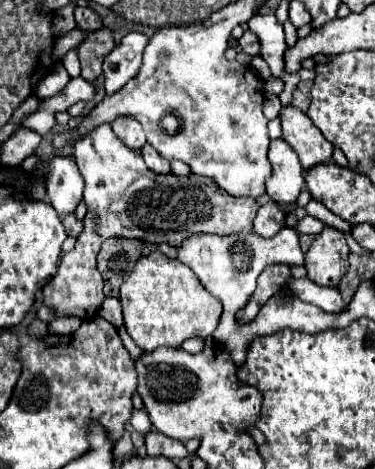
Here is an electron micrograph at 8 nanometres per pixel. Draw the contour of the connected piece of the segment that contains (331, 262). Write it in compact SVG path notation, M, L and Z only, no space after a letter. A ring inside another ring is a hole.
M326 226L306 252L308 278L320 286L338 286L348 268L348 246L340 230Z

